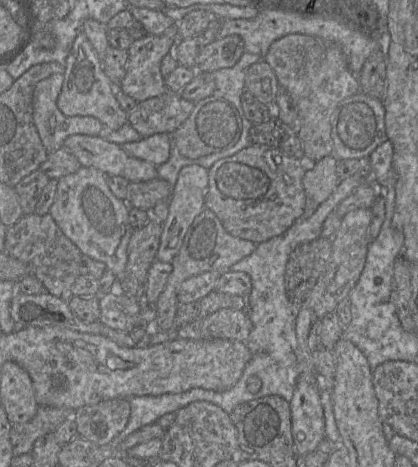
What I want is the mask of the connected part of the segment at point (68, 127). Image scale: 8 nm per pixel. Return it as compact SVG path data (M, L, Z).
M53 74L38 82L33 94L33 120L41 142L47 153L52 153L63 147L64 141L72 135L101 136L104 133L103 124L92 116L65 116L57 106L57 99L62 90L64 74Z

